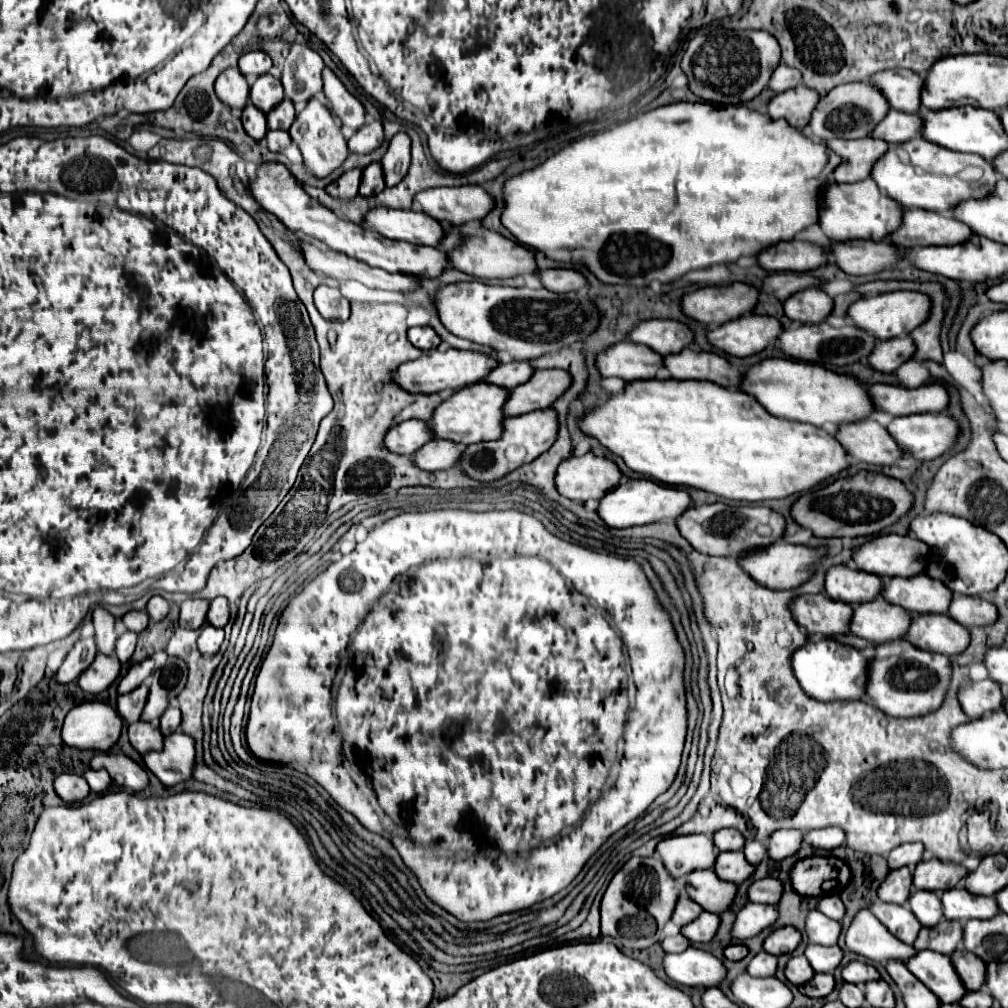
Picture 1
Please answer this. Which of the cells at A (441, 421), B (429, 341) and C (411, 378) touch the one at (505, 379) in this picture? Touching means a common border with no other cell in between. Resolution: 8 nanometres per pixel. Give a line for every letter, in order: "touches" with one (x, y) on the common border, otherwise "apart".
A: touches (497, 384)
B: apart
C: touches (491, 371)

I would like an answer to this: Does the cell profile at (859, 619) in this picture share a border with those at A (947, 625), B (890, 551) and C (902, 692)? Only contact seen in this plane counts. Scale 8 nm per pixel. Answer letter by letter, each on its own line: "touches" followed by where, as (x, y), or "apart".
A: touches (909, 626)
B: apart
C: touches (889, 642)

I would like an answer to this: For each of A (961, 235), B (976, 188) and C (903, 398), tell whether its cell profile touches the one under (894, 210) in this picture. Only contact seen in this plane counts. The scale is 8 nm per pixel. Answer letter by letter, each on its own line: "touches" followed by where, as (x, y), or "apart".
A: touches (899, 225)
B: touches (886, 194)
C: apart

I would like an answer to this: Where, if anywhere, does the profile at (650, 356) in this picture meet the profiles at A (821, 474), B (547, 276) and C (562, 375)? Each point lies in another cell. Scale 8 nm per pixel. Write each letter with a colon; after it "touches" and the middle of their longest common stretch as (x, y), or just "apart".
A: touches (650, 378)
B: apart
C: apart

